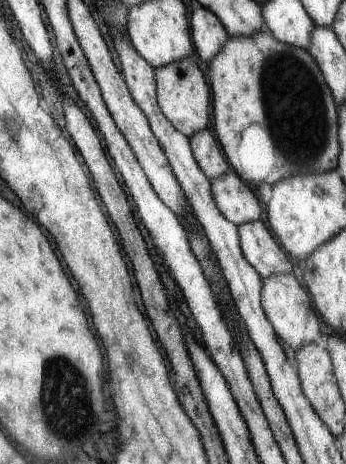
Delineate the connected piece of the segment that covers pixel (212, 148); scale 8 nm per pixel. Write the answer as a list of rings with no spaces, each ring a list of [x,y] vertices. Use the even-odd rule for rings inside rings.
[[[211,129],[198,130],[198,133],[190,136],[189,140],[199,168],[209,180],[222,177],[222,174],[229,171],[228,160],[225,160],[223,150],[211,134]]]

